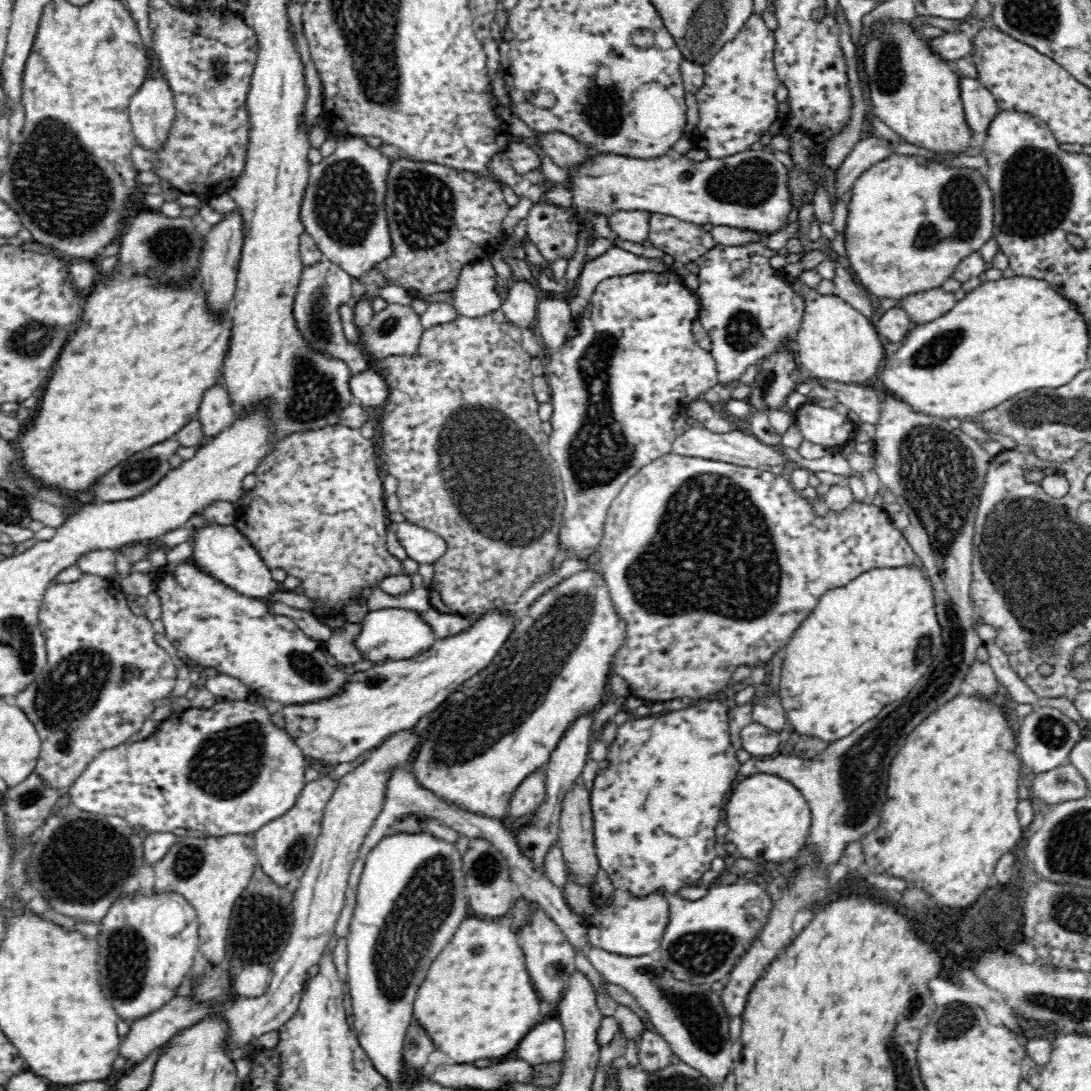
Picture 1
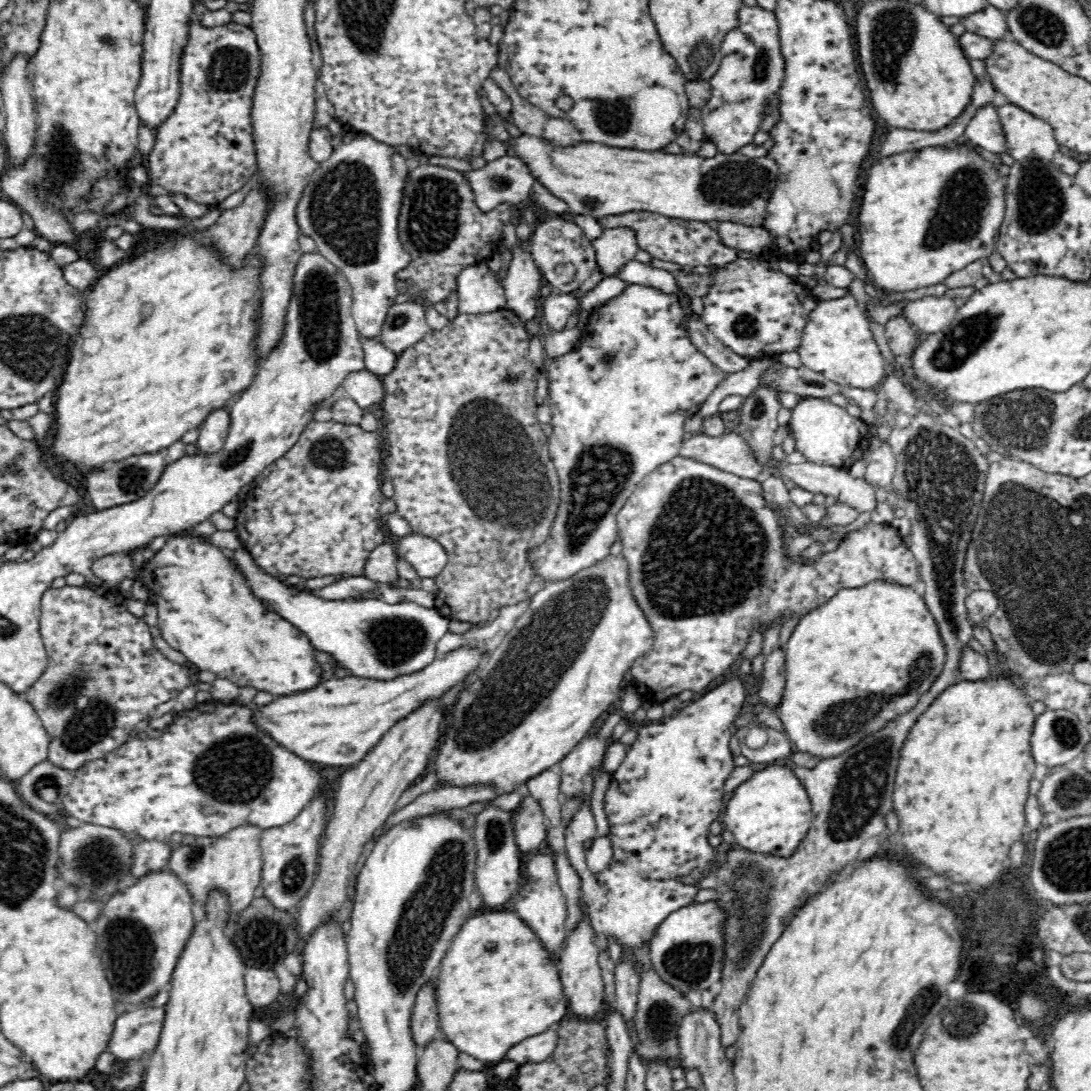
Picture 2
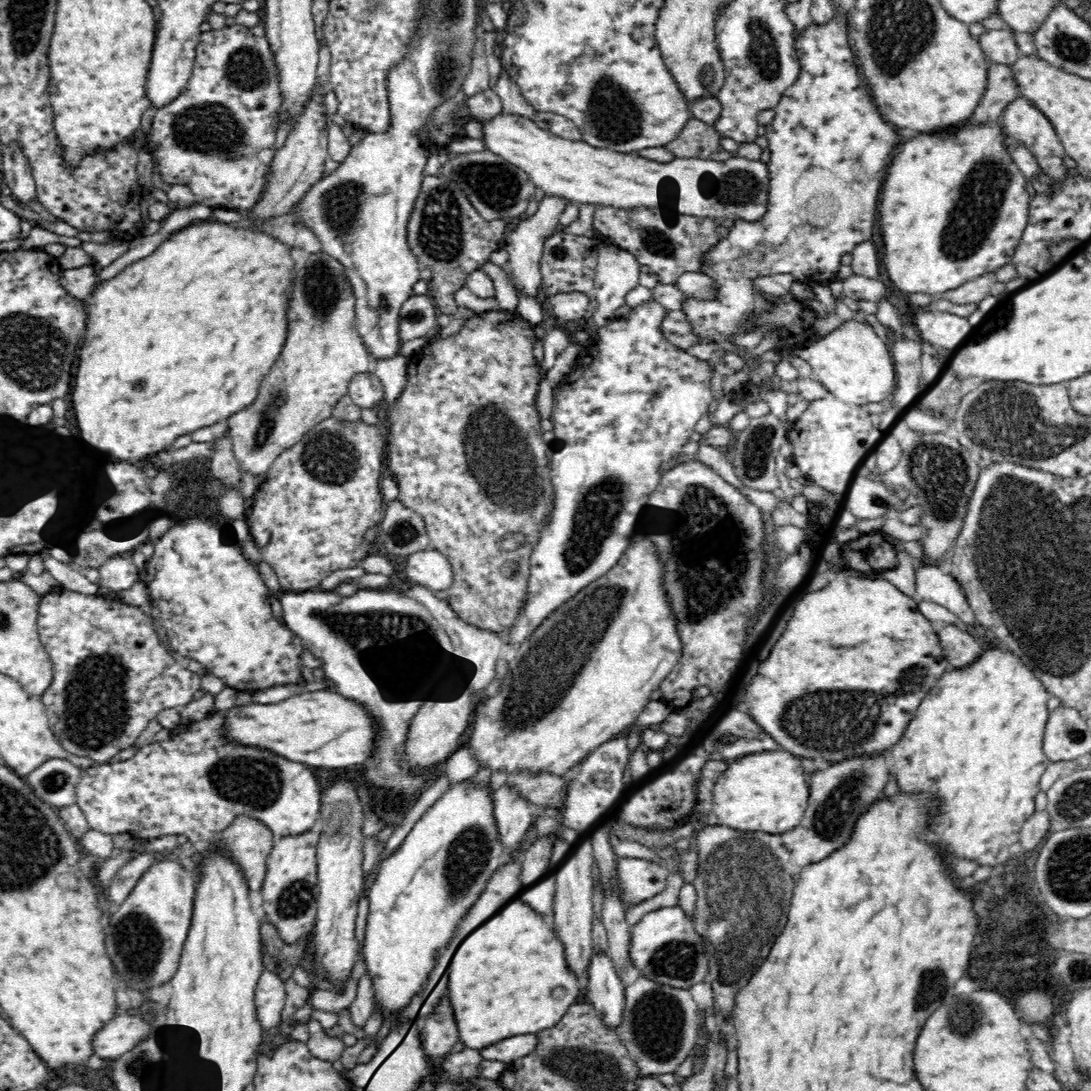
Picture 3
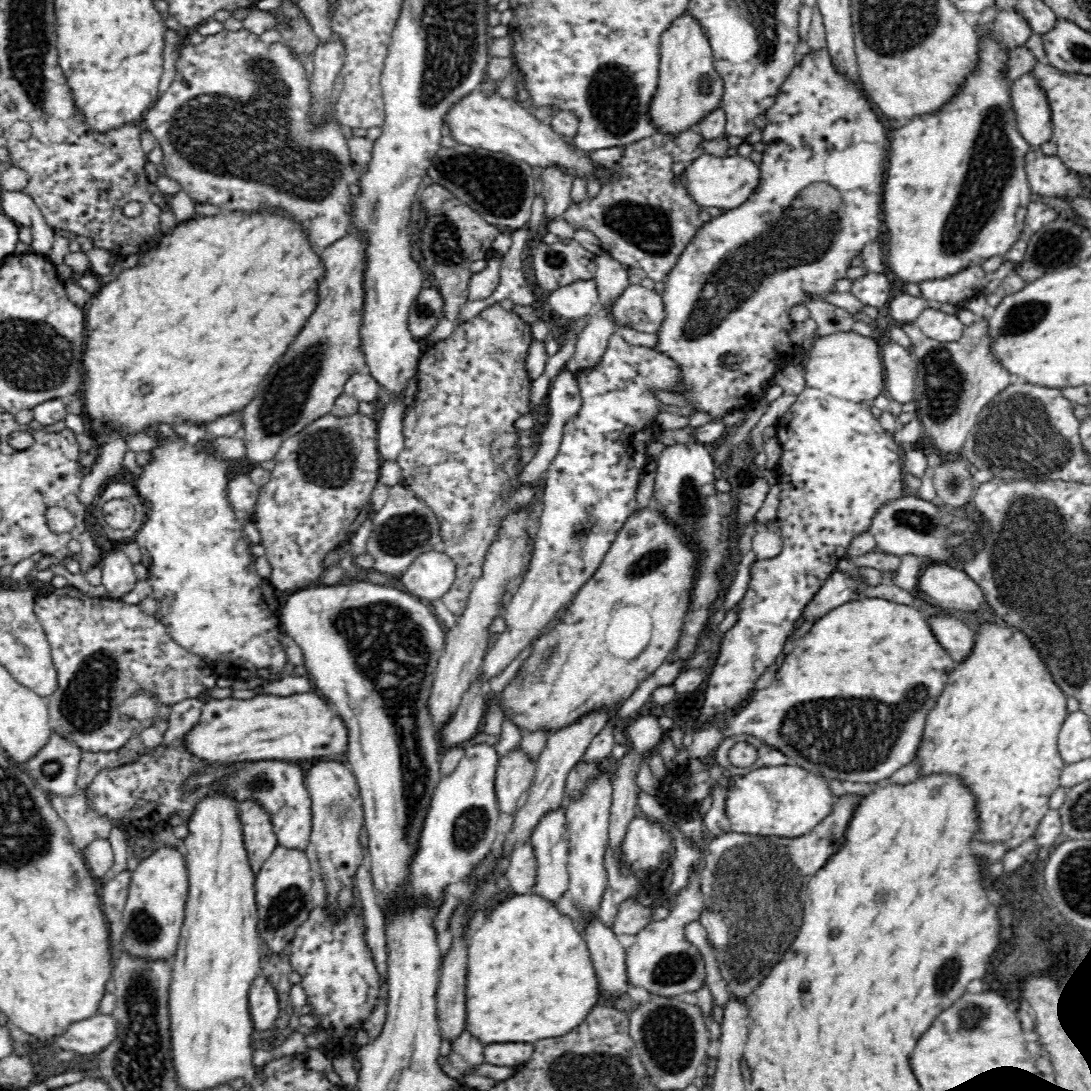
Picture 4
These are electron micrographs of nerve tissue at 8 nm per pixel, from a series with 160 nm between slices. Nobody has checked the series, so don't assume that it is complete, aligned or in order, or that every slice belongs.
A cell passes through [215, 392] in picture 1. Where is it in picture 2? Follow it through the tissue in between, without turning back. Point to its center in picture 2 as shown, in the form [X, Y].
[213, 435]

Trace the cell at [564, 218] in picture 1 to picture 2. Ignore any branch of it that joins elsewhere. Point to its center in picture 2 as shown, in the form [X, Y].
[564, 255]

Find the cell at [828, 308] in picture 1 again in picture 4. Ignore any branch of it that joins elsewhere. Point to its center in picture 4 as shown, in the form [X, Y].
[846, 365]

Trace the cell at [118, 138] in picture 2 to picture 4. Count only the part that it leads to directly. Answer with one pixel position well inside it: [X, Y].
[111, 41]

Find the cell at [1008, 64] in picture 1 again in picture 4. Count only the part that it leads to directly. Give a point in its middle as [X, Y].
[1090, 121]

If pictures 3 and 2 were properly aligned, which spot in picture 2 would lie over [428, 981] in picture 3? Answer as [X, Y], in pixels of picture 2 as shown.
[423, 977]

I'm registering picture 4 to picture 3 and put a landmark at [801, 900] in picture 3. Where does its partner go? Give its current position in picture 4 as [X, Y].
[808, 906]

